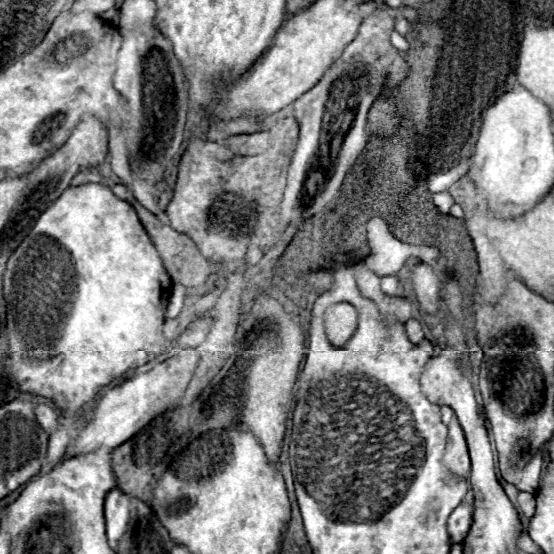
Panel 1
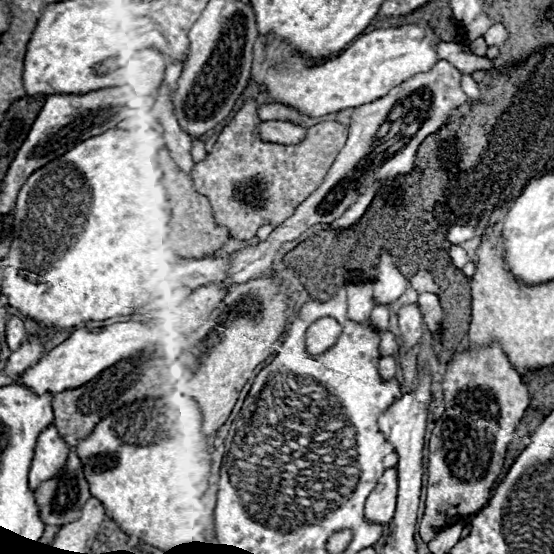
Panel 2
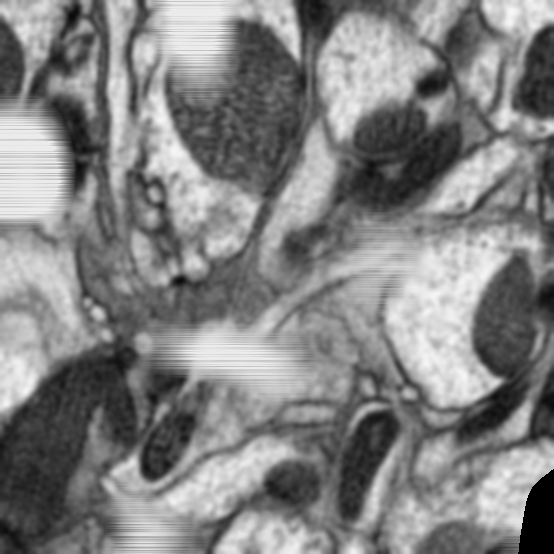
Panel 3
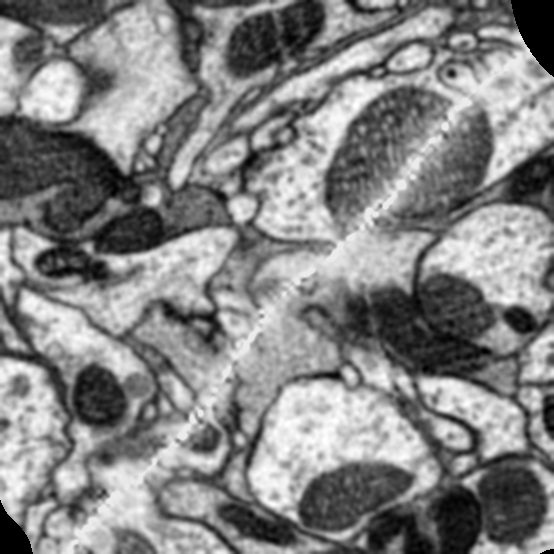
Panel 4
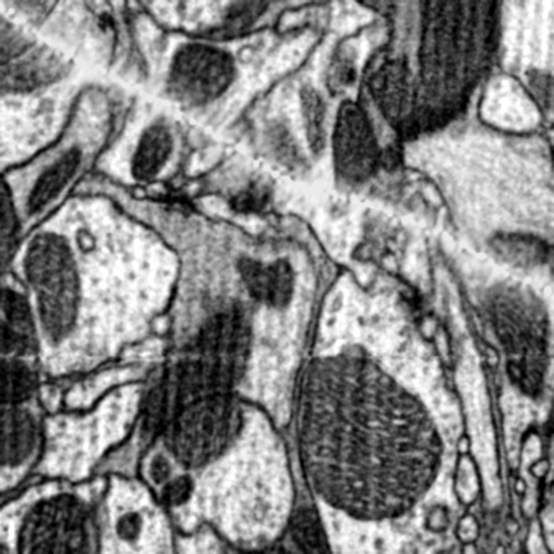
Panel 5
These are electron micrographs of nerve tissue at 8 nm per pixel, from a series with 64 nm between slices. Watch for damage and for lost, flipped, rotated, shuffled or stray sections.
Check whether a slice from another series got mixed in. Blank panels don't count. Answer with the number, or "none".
none

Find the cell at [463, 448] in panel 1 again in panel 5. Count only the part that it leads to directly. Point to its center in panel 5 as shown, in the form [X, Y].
[469, 484]

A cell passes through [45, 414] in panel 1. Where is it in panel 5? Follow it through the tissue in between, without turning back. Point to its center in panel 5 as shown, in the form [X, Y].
[51, 395]

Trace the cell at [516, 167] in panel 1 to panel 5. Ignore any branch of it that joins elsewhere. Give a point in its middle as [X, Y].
[505, 106]

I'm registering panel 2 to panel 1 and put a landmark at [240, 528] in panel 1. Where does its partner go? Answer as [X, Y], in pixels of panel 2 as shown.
[159, 508]

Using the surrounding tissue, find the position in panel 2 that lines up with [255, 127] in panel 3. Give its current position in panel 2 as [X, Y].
[278, 421]

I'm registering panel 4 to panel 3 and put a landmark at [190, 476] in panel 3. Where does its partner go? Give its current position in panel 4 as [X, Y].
[55, 300]

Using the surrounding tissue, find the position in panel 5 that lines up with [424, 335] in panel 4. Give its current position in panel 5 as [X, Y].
[187, 401]

